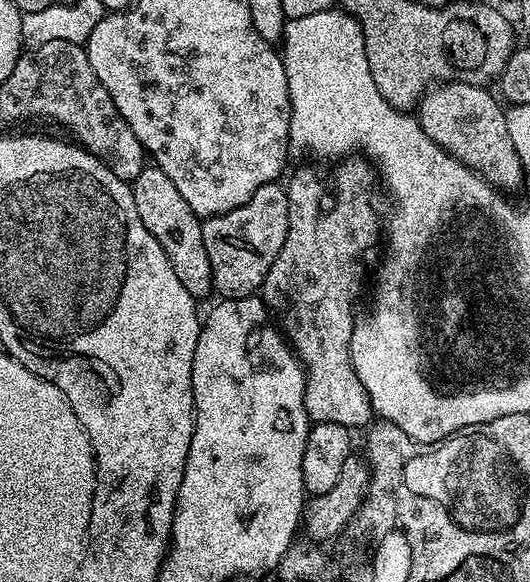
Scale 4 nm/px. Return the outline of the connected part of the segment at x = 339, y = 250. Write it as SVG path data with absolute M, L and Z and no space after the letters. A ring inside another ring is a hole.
M303 172L303 176L292 175L288 180L285 187L289 198L289 230L285 234L285 246L281 246L269 274L263 279L261 299L273 313L287 343L291 345L295 355L299 358L299 363L303 365L307 373L307 381L305 382L307 415L315 422L328 420L334 424L348 426L363 424L370 417L372 419L373 411L367 388L358 377L357 370L354 369L354 364L351 361L351 339L357 327L355 302L360 295L355 291L355 276L351 276L351 272L356 270L356 257L359 256L359 248L367 248L367 244L371 244L371 240L375 240L375 216L371 216L371 208L367 208L367 184L363 184L363 176L335 176L335 180L315 180L315 176L311 176L311 172Z

